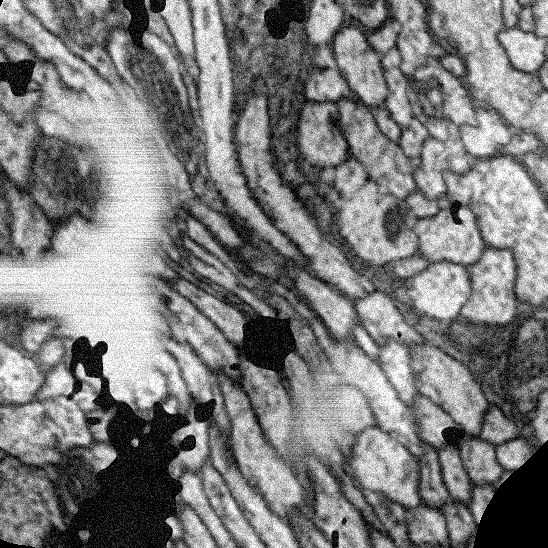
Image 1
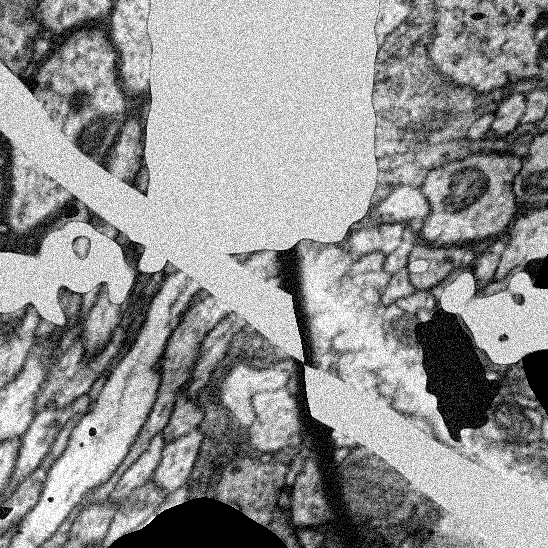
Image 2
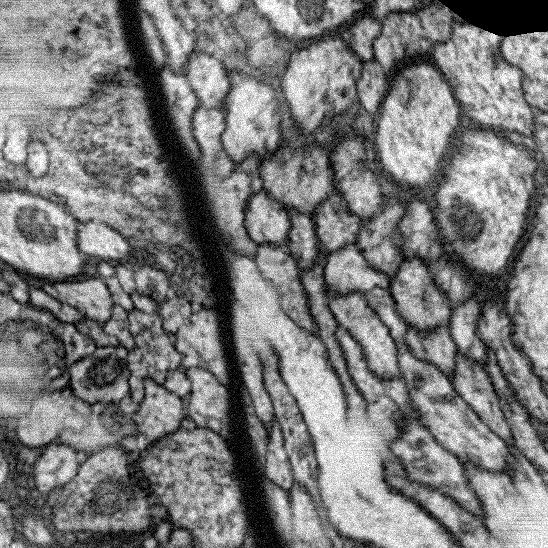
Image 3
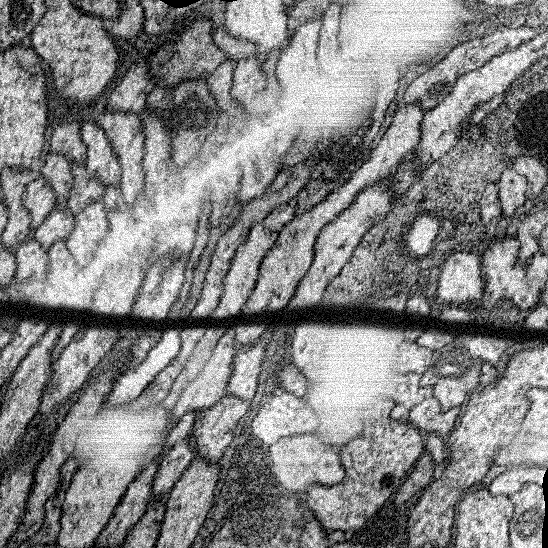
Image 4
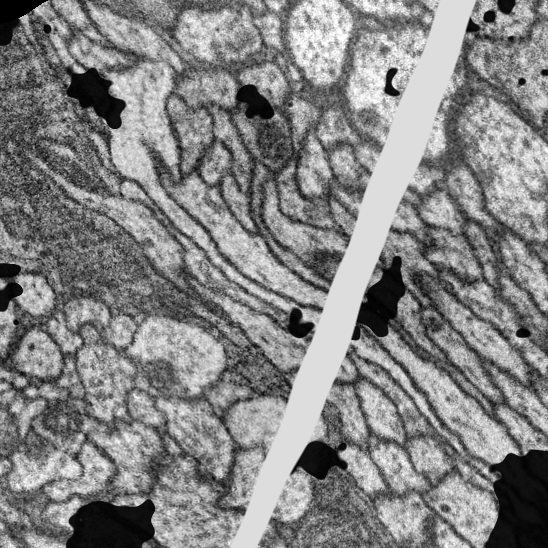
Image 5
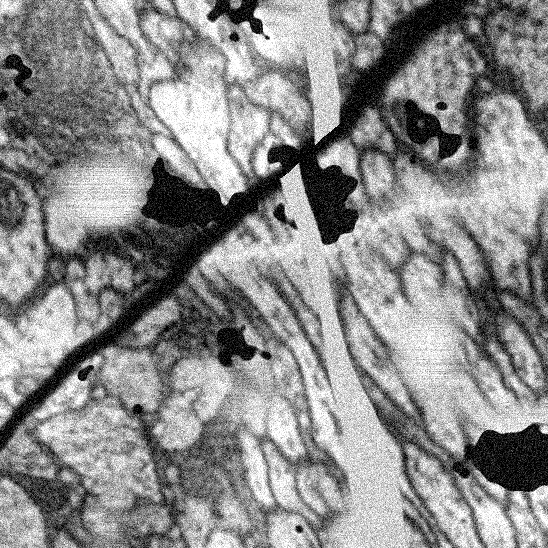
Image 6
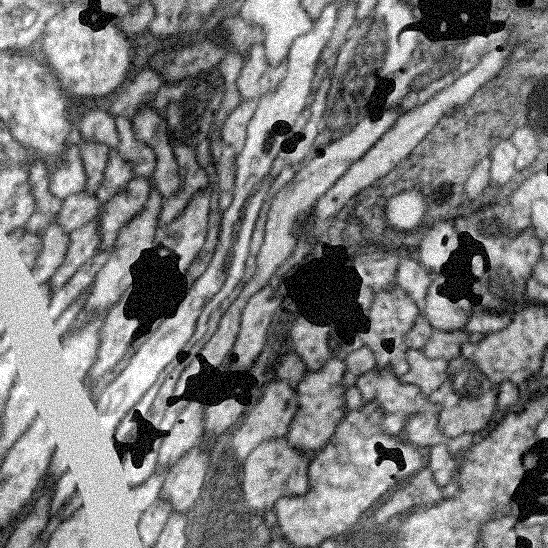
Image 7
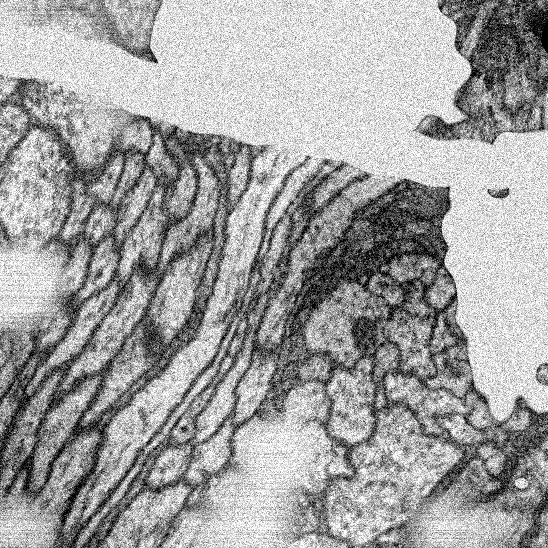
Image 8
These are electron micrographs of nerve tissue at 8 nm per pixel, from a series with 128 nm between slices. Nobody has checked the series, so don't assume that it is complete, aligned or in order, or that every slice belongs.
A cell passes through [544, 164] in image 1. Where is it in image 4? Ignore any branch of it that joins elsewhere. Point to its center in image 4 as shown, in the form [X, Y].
[420, 476]

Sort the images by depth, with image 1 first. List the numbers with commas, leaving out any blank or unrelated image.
1, 4, 7, 8, 5, 6, 3, 2

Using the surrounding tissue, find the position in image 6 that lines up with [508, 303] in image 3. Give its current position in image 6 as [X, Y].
[469, 234]

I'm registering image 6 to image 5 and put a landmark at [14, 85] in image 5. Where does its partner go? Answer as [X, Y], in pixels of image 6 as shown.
[50, 12]

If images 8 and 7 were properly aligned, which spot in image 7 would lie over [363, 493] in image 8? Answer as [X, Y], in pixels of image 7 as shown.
[310, 495]

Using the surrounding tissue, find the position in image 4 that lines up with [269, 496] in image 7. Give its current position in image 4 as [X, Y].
[300, 477]

